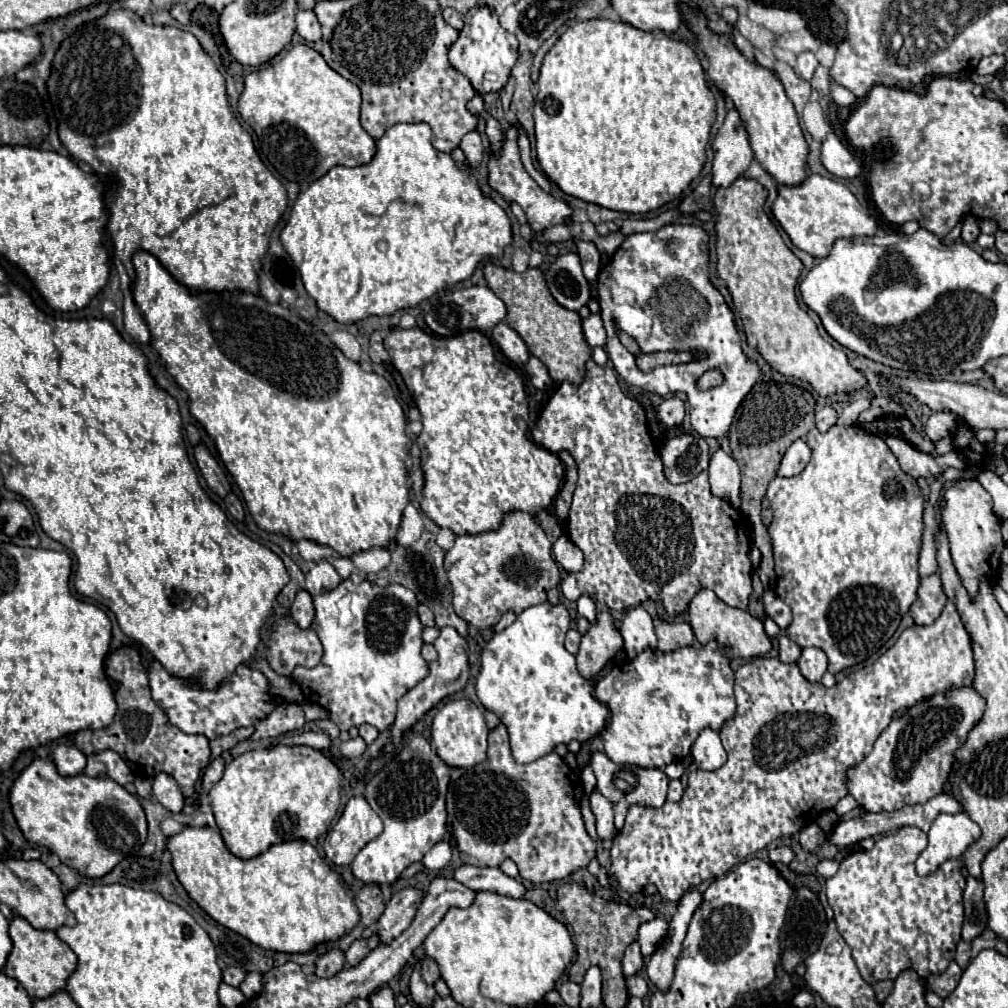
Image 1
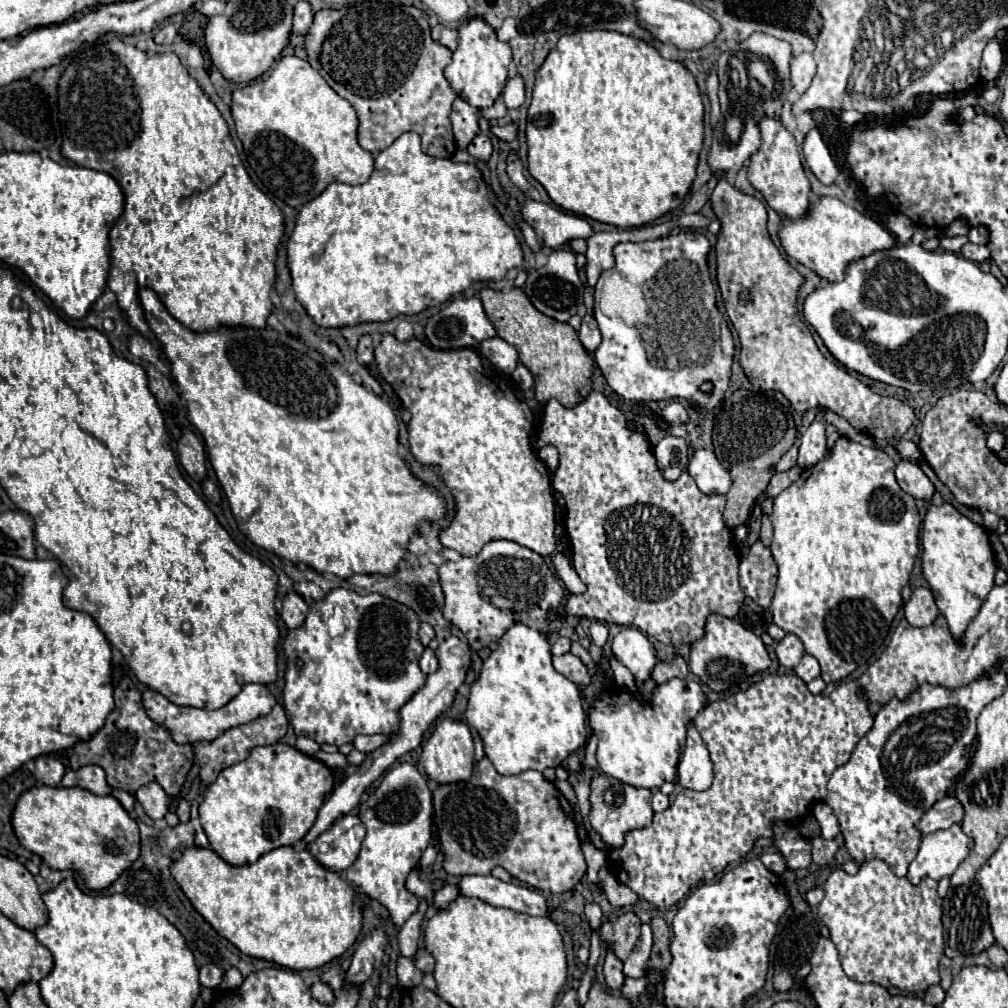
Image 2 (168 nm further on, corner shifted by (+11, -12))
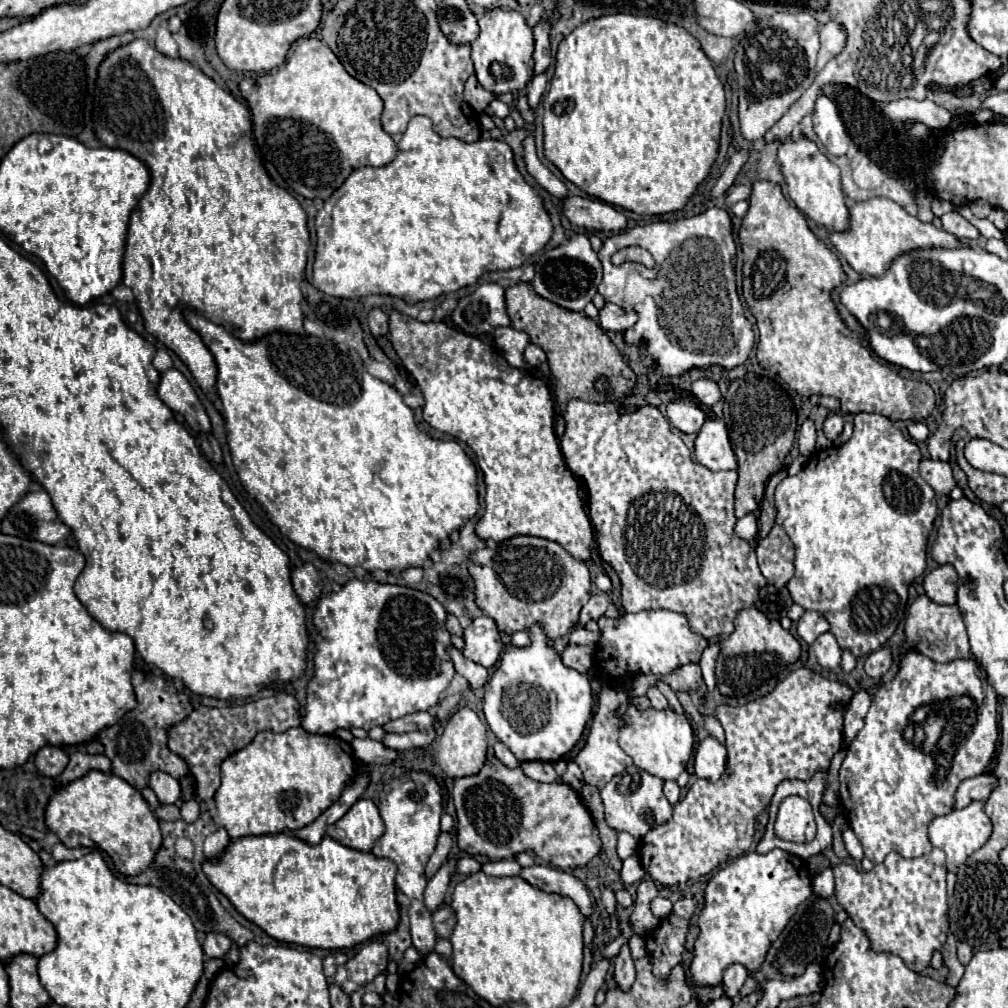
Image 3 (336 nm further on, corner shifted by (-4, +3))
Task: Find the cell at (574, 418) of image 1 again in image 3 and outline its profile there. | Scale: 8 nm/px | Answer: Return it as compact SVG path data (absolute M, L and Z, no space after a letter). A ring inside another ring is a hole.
M570 400L568 408L564 412L564 422L566 422L566 430L560 438L560 448L562 454L566 458L568 468L586 480L588 486L588 512L596 530L596 542L598 542L598 552L602 556L604 562L608 562L620 582L622 582L622 606L626 612L640 612L640 610L656 610L656 608L668 608L672 612L682 612L688 616L690 628L698 634L702 634L704 638L726 638L734 632L734 618L740 610L750 608L754 604L754 600L758 598L760 588L766 586L766 580L758 568L756 562L756 552L754 548L746 542L740 540L734 534L734 524L736 524L736 516L734 516L734 488L736 488L736 480L738 474L736 470L726 470L726 472L712 472L708 468L704 468L702 464L694 462L690 456L690 450L686 448L686 444L682 442L680 436L676 436L670 430L668 420L664 418L664 414L654 408L654 406L644 406L638 408L634 414L620 414L618 408L612 402L604 402L604 404L594 404L594 402L584 402L584 400Z

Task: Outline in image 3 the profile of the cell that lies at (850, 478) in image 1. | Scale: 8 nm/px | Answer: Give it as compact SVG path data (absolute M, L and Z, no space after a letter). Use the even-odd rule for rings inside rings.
M860 412L854 416L852 422L854 422L854 432L852 432L848 442L844 442L838 448L820 450L816 456L812 456L812 460L808 460L808 464L804 466L802 472L798 472L796 476L788 476L786 480L782 480L778 484L778 488L776 488L776 510L778 510L776 522L786 530L786 534L790 536L790 540L796 546L796 572L794 572L792 580L786 584L792 600L796 604L800 604L804 610L822 612L828 618L830 632L836 636L840 648L852 650L854 656L860 658L860 656L868 656L870 652L882 648L884 642L894 634L898 622L902 620L902 614L906 610L906 600L908 600L908 586L912 584L914 578L918 578L926 570L926 542L928 542L928 536L932 532L934 518L938 514L938 506L936 506L934 490L922 480L922 476L918 472L918 464L922 460L922 454L920 454L920 448L916 442L908 440L894 426L894 422L882 414Z

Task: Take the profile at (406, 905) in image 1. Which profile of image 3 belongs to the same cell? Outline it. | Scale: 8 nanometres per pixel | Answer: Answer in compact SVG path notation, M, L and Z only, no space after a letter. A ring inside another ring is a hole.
M370 942L366 944L354 958L350 958L344 968L348 970L350 976L362 972L366 976L366 980L362 984L356 984L356 988L372 982L378 974L382 974L386 970L386 962L388 962L388 950L382 942Z

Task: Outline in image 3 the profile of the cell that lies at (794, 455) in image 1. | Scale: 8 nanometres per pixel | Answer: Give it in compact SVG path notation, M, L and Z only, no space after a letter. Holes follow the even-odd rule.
M804 420L804 424L800 426L798 444L800 444L802 456L810 458L812 452L814 452L814 444L816 444L816 428L814 428L814 422L812 420Z

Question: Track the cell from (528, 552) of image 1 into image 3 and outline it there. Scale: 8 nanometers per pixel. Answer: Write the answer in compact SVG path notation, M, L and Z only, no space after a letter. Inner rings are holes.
M516 536L496 546L486 546L470 556L468 566L470 576L476 586L476 604L482 612L496 620L498 630L512 636L518 630L528 630L532 624L540 624L548 632L550 640L558 640L578 624L582 606L590 600L590 572L584 562L572 558L560 544L536 538L536 536Z

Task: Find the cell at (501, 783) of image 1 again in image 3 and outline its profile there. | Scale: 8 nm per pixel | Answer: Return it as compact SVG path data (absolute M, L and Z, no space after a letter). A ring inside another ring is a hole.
M488 758L486 766L474 776L456 778L452 798L458 820L458 846L466 854L502 860L534 850L552 866L572 870L600 852L598 828L570 786L536 782L522 768L508 768L498 758Z

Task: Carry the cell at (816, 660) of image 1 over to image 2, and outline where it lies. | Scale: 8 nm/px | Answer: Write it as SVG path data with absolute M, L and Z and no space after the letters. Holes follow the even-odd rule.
M803 655L801 663L795 667L795 673L805 683L811 683L815 677L819 677L819 663L817 663L817 659L813 655Z

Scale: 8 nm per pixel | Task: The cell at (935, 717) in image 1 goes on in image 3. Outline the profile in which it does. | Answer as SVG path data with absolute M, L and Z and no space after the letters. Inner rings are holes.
M916 650L904 654L898 674L882 684L872 698L864 728L858 732L856 742L848 746L846 760L840 768L840 800L850 828L872 864L880 864L892 850L904 858L918 858L932 850L928 824L934 816L954 810L954 794L960 782L982 774L996 754L996 704L996 692L976 660L958 658L940 664Z

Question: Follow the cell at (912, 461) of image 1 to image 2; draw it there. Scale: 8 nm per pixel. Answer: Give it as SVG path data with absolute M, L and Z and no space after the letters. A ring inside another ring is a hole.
M899 461L895 467L895 477L899 487L917 499L931 499L931 495L935 493L935 487L929 477L913 461Z

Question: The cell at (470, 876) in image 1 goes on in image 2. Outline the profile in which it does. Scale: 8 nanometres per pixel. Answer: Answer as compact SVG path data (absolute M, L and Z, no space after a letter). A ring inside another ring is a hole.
M465 875L459 881L459 895L465 897L477 897L493 907L507 907L517 913L527 915L545 915L547 903L545 897L529 887L505 883L501 879L495 879L493 875Z

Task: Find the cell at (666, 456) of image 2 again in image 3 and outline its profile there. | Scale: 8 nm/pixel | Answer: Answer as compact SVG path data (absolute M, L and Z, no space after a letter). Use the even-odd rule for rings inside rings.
M680 396L678 400L668 402L666 406L666 418L684 434L696 434L704 420L706 414L702 412L702 408L690 398L690 396Z

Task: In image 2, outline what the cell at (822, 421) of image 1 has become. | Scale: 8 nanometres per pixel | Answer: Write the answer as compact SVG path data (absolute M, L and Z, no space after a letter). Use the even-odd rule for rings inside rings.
M813 421L809 429L799 439L799 467L813 467L817 461L825 457L825 425Z

